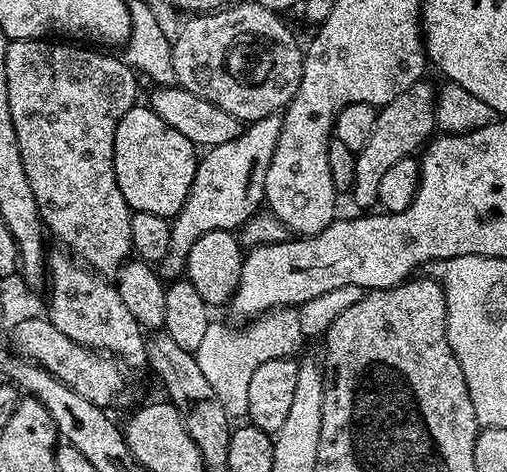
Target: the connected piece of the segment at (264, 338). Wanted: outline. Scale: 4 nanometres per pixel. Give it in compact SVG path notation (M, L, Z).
M275 308L251 320L245 326L244 335L236 335L232 328L218 323L216 319L211 320L202 344L195 352L195 359L228 415L246 415L248 384L257 366L264 365L266 361L287 359L299 354L304 341L304 329L298 313L295 308Z

